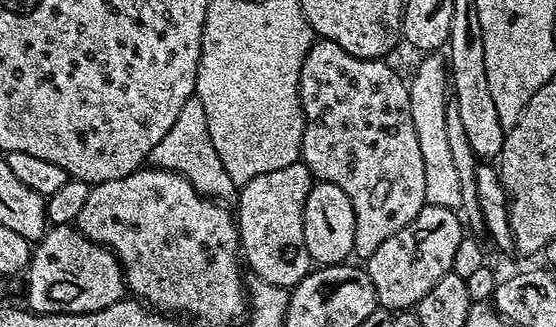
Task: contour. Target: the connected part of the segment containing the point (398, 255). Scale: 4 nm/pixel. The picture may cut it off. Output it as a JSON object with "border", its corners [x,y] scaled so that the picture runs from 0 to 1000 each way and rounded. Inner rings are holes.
{"border":[[[768,624],[737,685],[714,703],[683,743],[682,758],[656,798],[658,835],[676,875],[682,933],[703,948],[737,948],[777,887],[782,856],[811,829],[820,758],[835,725],[833,676],[813,636]],[[745,844],[752,856],[745,856]]]}

